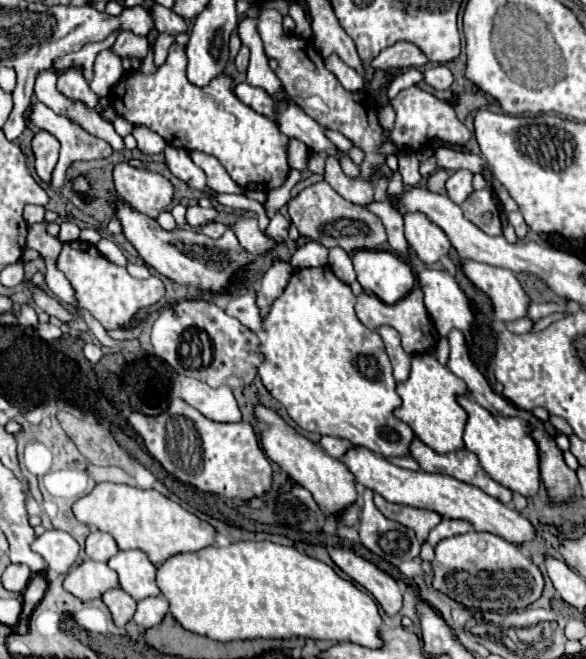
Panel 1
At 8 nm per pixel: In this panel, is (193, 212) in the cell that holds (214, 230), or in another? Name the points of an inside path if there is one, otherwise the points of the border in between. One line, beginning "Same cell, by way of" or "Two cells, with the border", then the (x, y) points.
Two cells, with the border (200, 229), (202, 226), (205, 226), (210, 222), (216, 221)

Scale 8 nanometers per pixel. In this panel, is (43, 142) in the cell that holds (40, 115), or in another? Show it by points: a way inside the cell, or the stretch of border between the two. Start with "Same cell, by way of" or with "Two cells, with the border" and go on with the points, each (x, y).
Two cells, with the border (41, 131), (49, 132), (52, 136), (55, 136), (56, 140), (58, 140), (58, 142), (61, 144), (59, 160), (53, 171), (51, 185)

